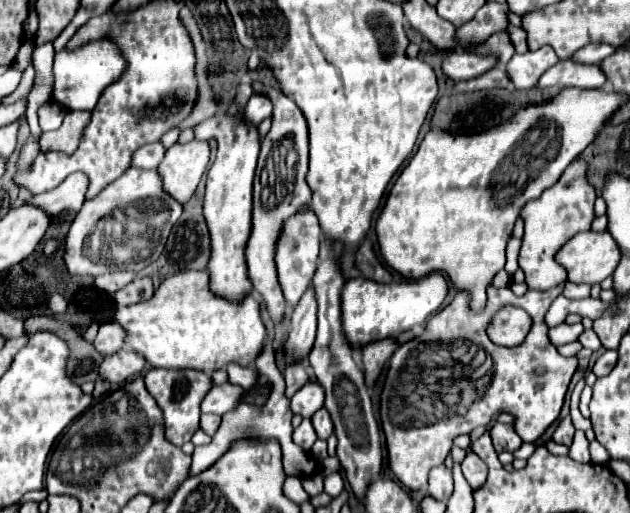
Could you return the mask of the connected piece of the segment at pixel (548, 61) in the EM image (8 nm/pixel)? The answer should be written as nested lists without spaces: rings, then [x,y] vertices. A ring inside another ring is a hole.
[[[542,46],[542,50],[530,50],[526,54],[514,54],[512,60],[506,64],[506,74],[510,82],[518,90],[534,88],[538,78],[558,62],[558,56],[550,46]]]

